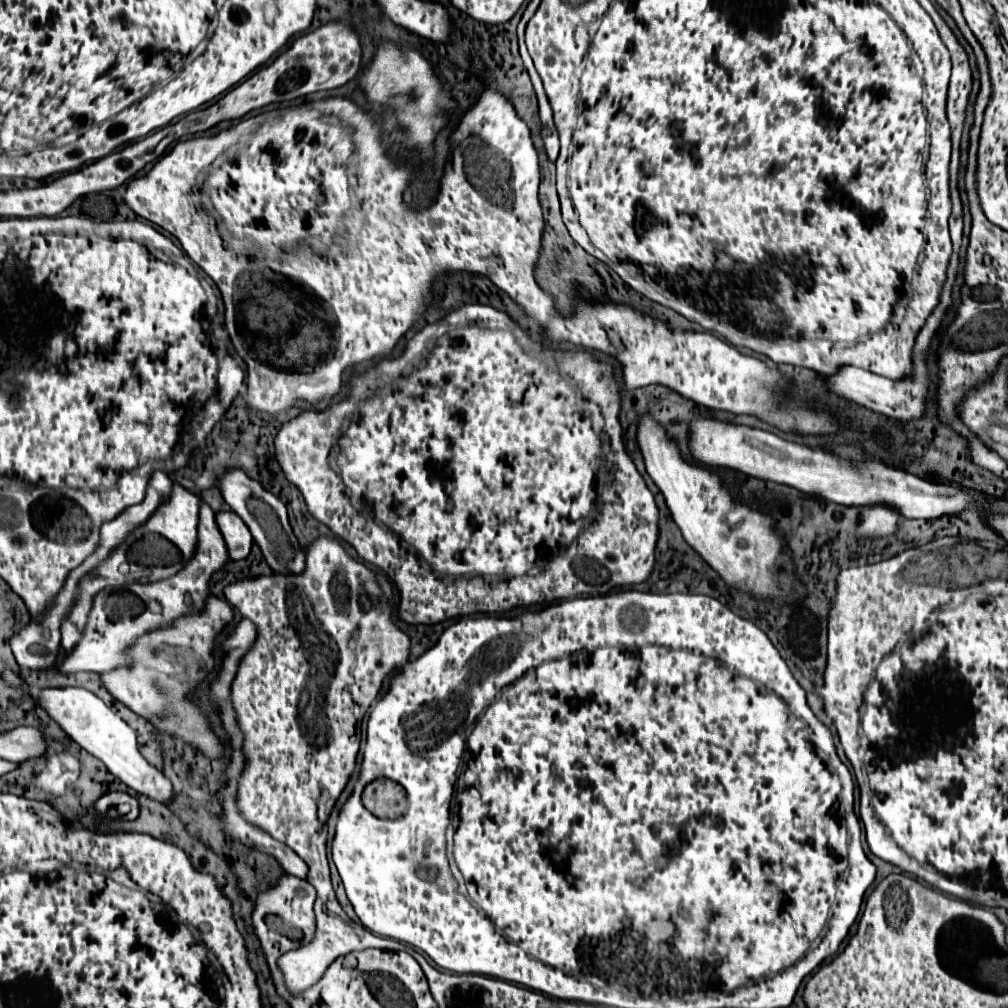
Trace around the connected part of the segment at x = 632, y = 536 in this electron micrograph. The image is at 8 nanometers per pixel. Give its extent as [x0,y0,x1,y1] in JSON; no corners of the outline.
[274,303,658,625]

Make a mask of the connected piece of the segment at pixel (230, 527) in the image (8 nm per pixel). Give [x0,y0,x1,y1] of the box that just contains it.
[216,511,252,561]

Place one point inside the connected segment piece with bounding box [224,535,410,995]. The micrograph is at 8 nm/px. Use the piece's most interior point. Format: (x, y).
(333, 642)

